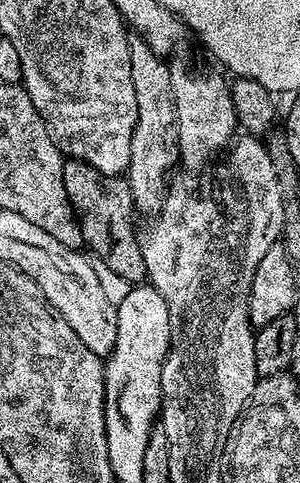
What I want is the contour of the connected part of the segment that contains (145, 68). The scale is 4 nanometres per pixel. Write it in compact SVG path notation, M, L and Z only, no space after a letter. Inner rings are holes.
M138 37L129 38L129 57L133 89L137 93L137 125L133 129L131 164L126 169L125 178L131 186L136 212L140 216L154 217L167 199L167 174L171 166L175 162L178 164L181 159L175 98L171 88L171 67L166 58L155 54L145 40Z

